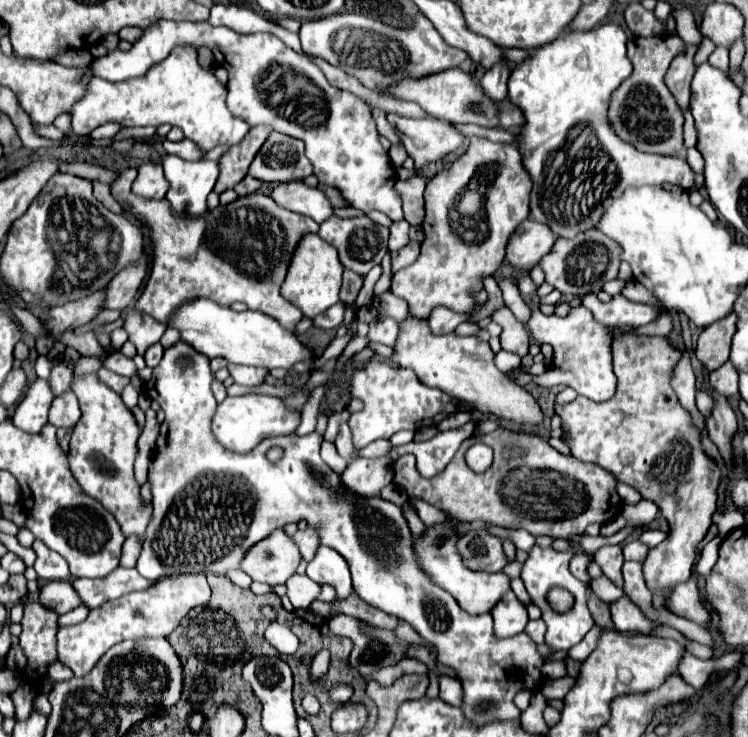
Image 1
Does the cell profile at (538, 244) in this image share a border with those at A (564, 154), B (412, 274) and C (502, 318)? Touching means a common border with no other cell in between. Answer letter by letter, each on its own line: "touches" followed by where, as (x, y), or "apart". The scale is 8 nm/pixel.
A: touches (544, 224)
B: touches (510, 236)
C: apart

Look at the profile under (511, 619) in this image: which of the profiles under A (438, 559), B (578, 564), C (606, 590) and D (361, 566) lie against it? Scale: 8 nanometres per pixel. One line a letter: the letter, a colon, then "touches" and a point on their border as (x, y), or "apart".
A: touches (498, 600)
B: apart
C: apart
D: touches (501, 637)

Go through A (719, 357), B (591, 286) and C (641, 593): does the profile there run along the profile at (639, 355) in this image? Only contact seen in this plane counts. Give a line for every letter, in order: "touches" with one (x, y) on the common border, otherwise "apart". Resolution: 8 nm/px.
A: apart
B: apart
C: touches (644, 578)

